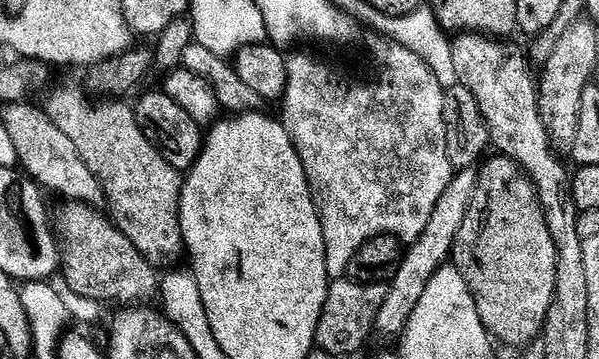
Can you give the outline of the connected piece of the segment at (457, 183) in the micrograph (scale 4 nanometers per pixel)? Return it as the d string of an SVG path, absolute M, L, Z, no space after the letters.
M473 167L462 171L455 171L450 177L450 184L434 201L430 209L430 216L417 240L405 249L400 263L392 273L392 281L386 289L384 304L378 314L376 328L386 336L397 337L398 331L403 329L404 322L408 322L414 308L424 295L429 280L451 259L454 239L460 234L460 226L464 226L464 218L468 214L468 206L474 197L474 189L478 186L478 174Z

